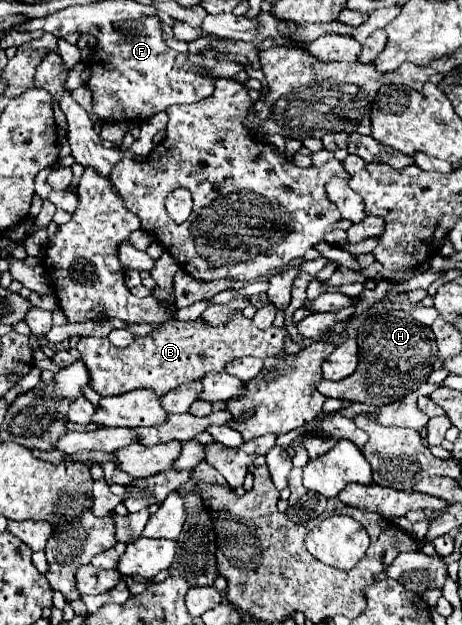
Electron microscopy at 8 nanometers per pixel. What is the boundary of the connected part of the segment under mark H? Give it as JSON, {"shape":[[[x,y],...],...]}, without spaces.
{"shape":[[[372,306],[364,316],[364,322],[358,326],[356,342],[360,350],[358,370],[340,382],[322,380],[318,390],[324,396],[362,402],[368,406],[384,406],[418,390],[436,364],[436,340],[432,340],[432,330],[416,322],[404,310]]]}

